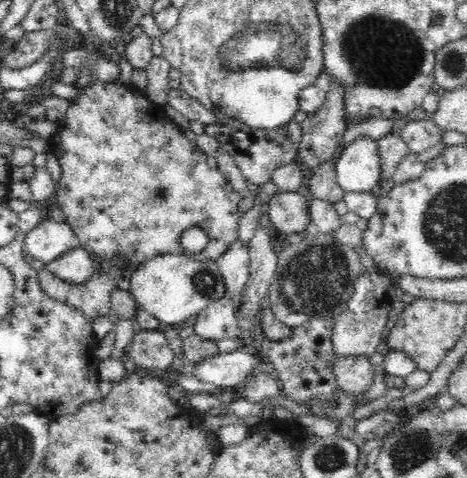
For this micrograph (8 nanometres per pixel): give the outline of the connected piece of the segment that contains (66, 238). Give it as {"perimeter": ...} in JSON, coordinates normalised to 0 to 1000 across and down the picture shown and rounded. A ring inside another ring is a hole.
{"perimeter":[[[101,458],[90,469],[79,473],[56,500],[56,527],[64,542],[81,542],[94,552],[105,552],[111,546],[122,546],[122,540],[135,538],[139,529],[152,529],[158,521],[173,517],[173,502],[161,487],[152,469],[143,462],[126,464],[126,460]]]}

